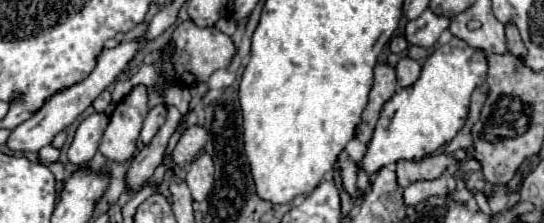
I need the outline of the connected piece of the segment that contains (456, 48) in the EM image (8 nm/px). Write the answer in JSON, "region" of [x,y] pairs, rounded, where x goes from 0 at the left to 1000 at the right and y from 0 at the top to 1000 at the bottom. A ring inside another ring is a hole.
{"region":[[[840,166],[800,220],[778,291],[767,372],[730,408],[700,498],[686,623],[675,650],[678,668],[660,731],[678,785],[737,713],[774,713],[822,650],[855,552],[869,399],[884,381],[895,336],[895,265],[888,229],[862,211]]]}

